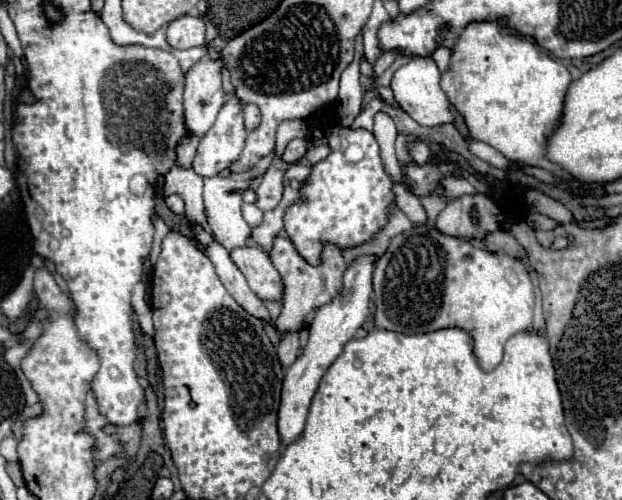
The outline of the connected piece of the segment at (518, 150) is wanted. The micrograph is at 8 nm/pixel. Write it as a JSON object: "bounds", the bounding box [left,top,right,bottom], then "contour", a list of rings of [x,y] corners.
{"bounds":[442,22,572,182],"contour":[[[474,22],[466,26],[450,58],[450,72],[442,74],[442,88],[450,96],[450,102],[466,120],[466,126],[472,138],[490,144],[492,148],[502,152],[510,162],[516,162],[522,166],[540,166],[560,176],[564,182],[570,182],[568,176],[560,166],[552,164],[546,158],[544,148],[548,144],[548,138],[560,126],[562,112],[564,112],[564,96],[570,82],[572,82],[572,76],[564,64],[552,60],[530,40],[520,40],[516,36],[502,34],[496,24],[488,24],[488,22]]]}

